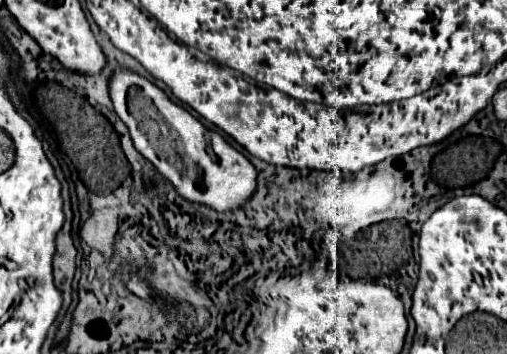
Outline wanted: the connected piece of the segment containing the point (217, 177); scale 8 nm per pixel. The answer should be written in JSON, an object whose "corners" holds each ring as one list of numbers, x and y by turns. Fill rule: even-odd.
{"corners":[[117,68,113,72,113,76,109,78,109,96,111,96,111,102,113,102,113,108,117,112,117,116,125,122,125,126,129,128,129,134,131,134,131,140,137,148,137,152,141,152,141,156,145,156,175,188,177,192,191,200,191,202,201,202,201,204,207,204,219,212,225,212,225,210,231,210,231,208,239,208,243,202,247,202,247,198,255,192,255,178,257,178,257,172,253,168,253,164,243,156,239,154,221,134,213,132,213,130,207,130,195,116,191,116,183,106,177,106,175,102,169,100,169,96,157,88,153,82,149,82,147,78,139,76,137,72,129,70,129,68],[129,86,141,86,143,88,143,94,153,102,153,106,157,108,159,116,177,130,181,142,183,142,183,148,185,148,185,154,189,156,189,160,193,164,197,164,203,174,201,174,201,182,195,182,195,180,187,180,187,174,181,172,181,168,173,168,173,164,165,166,165,160,161,160,155,152,155,148,151,146,151,142,147,140,147,136,143,136,143,128,137,126,137,120,127,112,127,106,125,106,125,94,127,94,127,88]]}

